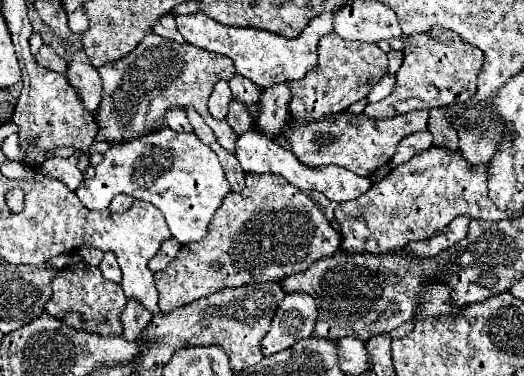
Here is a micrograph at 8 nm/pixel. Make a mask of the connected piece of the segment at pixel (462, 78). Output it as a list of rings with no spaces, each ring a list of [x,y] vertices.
[[[433,27],[427,33],[405,37],[403,55],[405,59],[397,71],[395,91],[385,101],[367,103],[363,111],[365,117],[387,119],[413,109],[449,107],[453,103],[463,103],[475,95],[477,73],[483,65],[483,53],[477,47],[463,43],[457,35],[453,35],[453,31],[441,31],[439,27]]]

